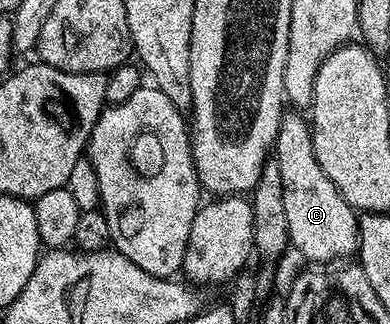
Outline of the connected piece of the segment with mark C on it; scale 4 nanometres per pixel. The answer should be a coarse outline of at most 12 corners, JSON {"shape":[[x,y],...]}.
{"shape":[[300,112],[280,122],[288,240],[312,264],[360,248],[360,219],[314,156]]}

